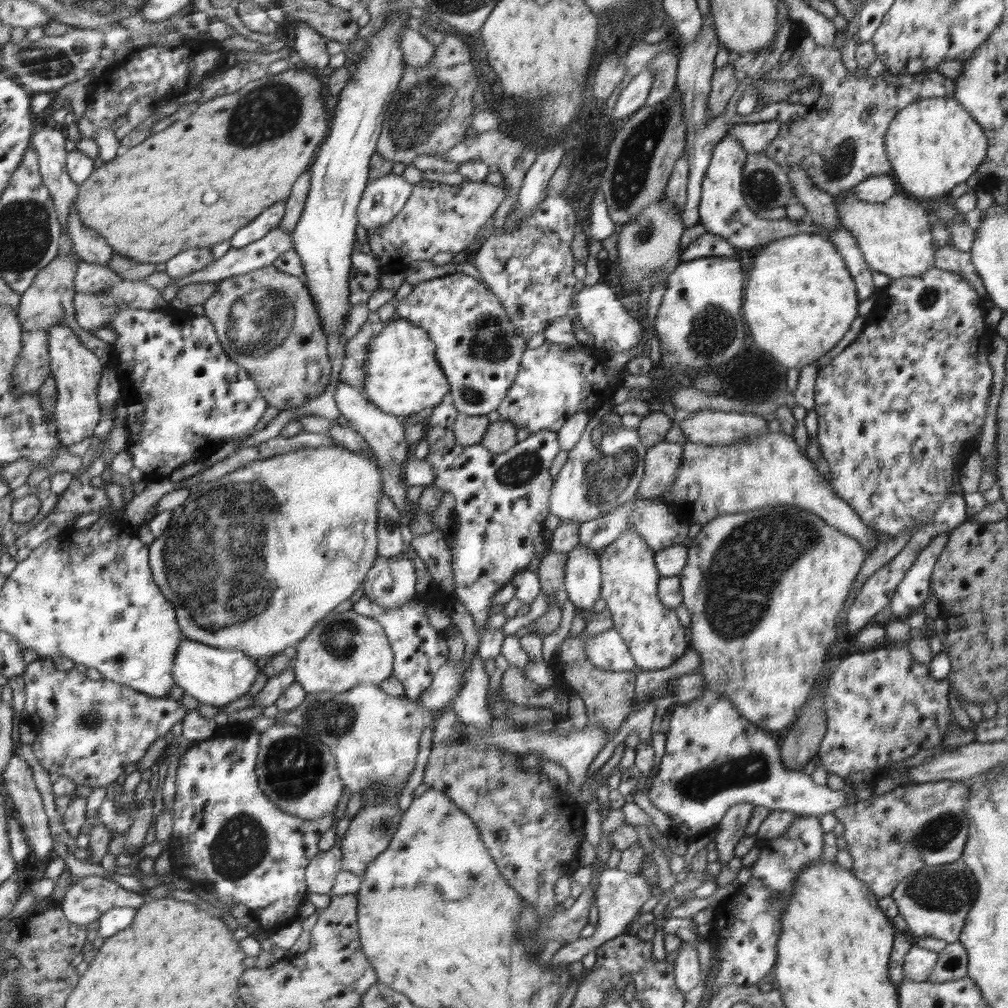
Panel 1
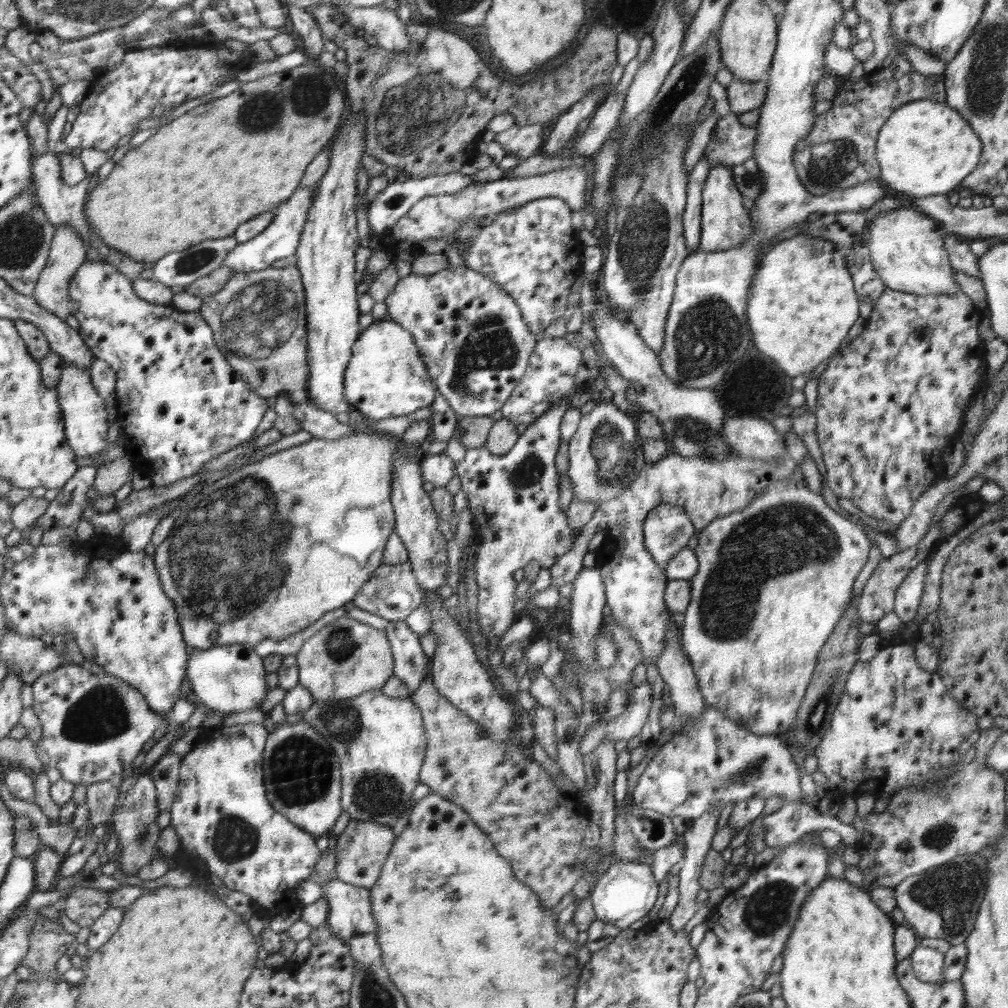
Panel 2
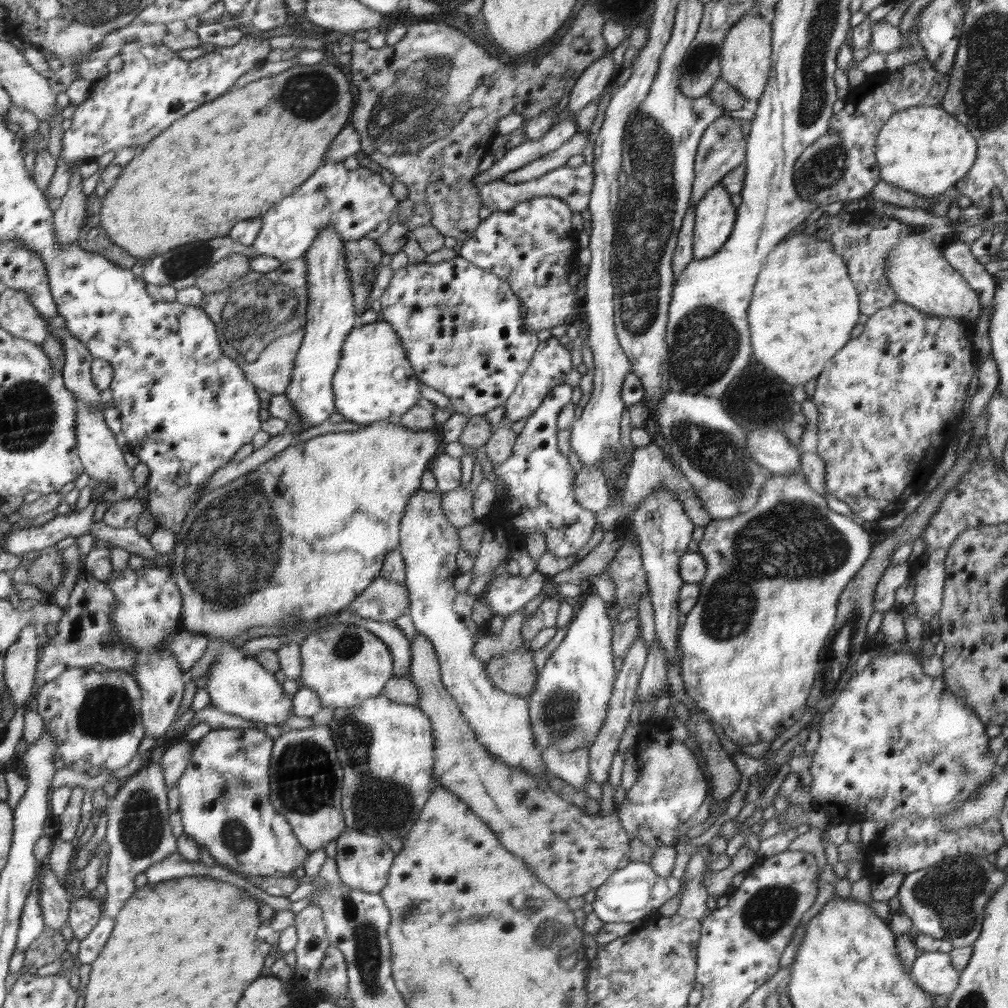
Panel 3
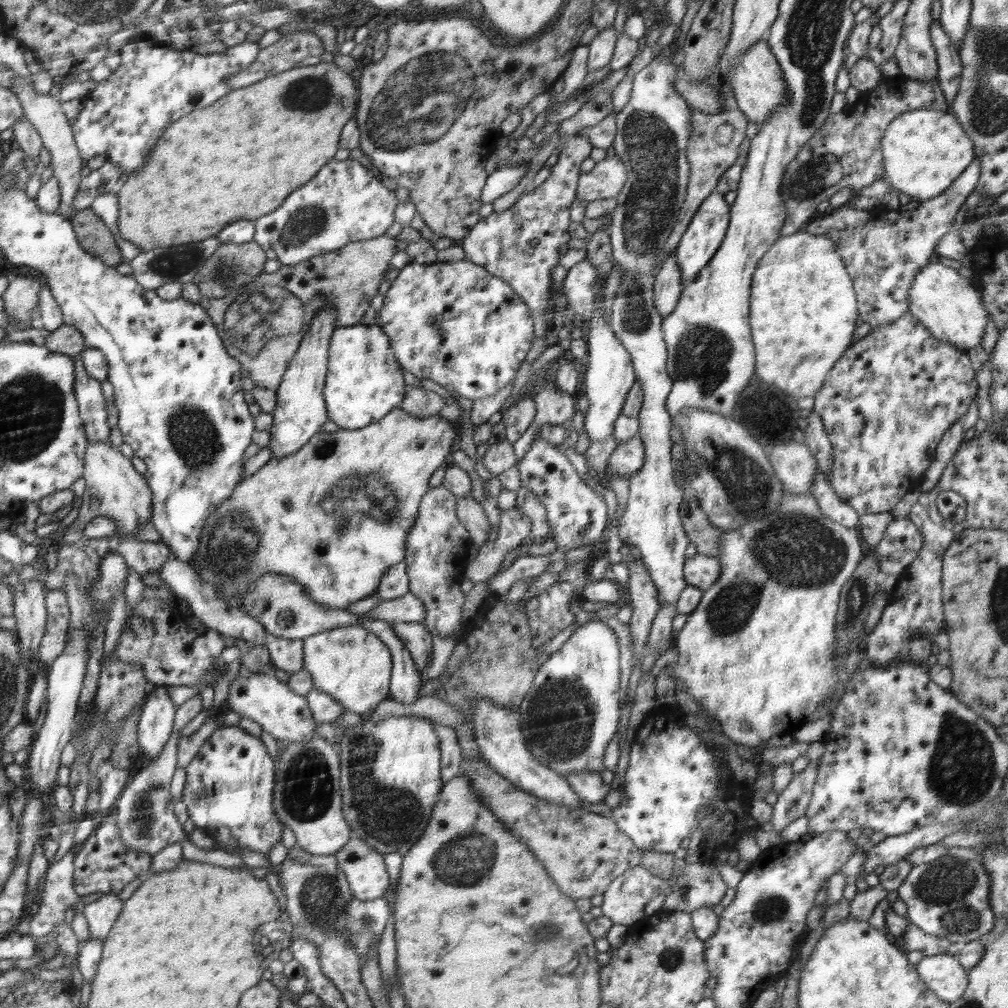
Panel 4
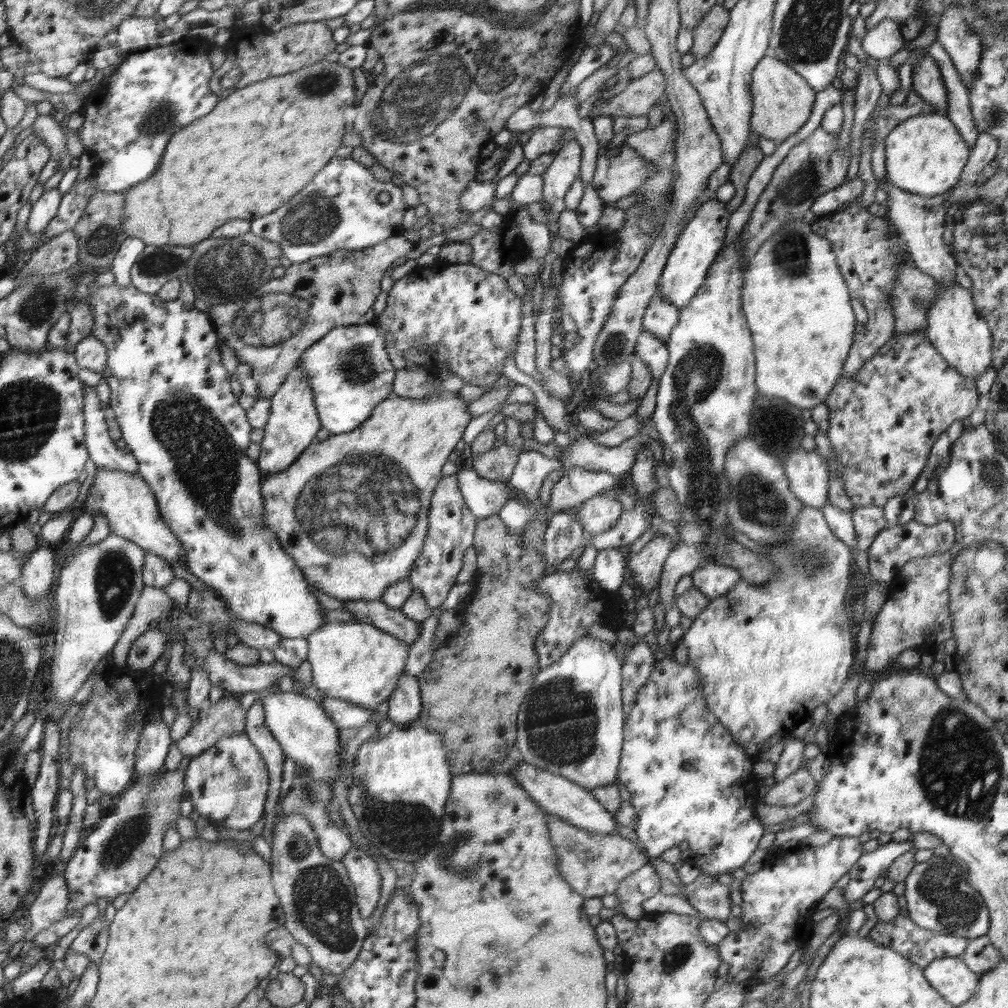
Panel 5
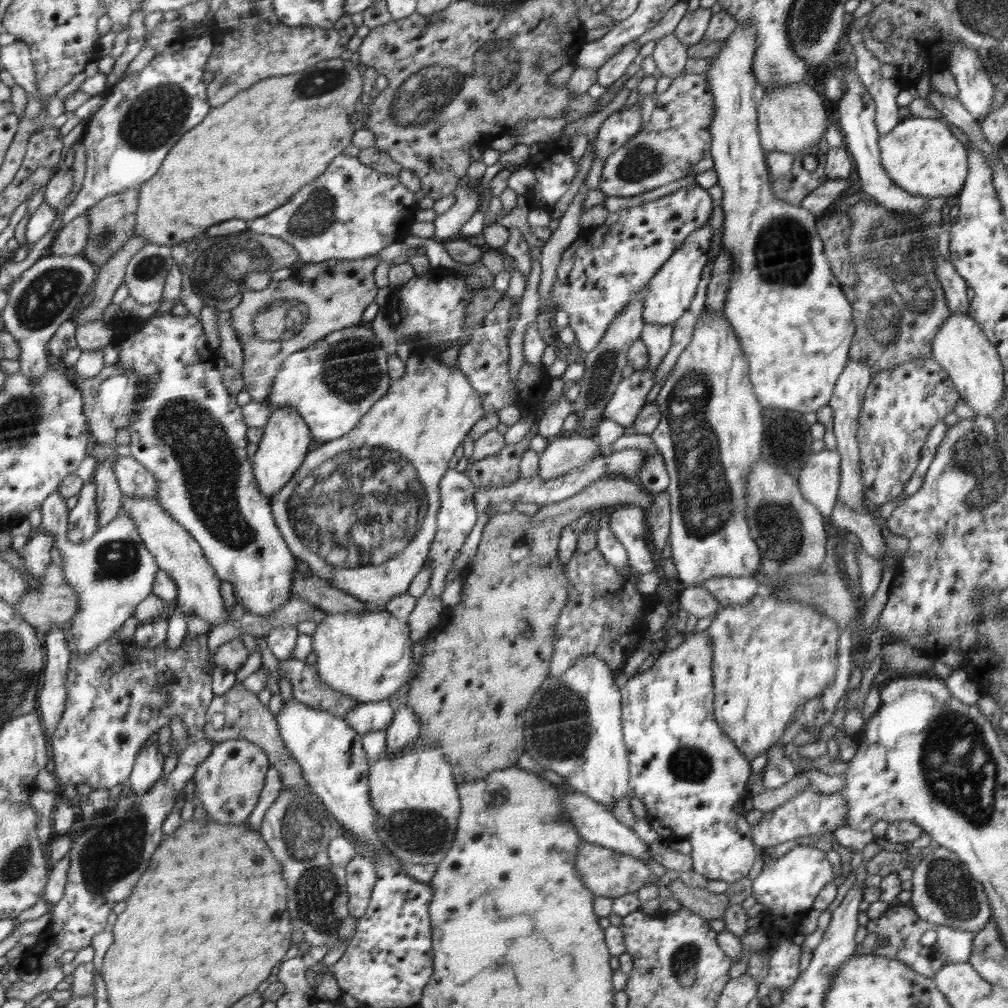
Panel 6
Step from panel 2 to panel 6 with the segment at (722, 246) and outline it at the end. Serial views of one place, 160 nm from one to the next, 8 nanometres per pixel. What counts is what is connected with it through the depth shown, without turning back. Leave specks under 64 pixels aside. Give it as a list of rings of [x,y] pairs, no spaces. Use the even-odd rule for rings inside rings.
[[[709,221],[698,228],[698,231],[690,233],[685,238],[682,247],[676,249],[674,255],[670,256],[670,259],[649,280],[648,293],[646,293],[642,311],[644,324],[675,325],[678,319],[685,314],[696,294],[700,278],[702,278],[702,268],[709,260],[708,253],[713,233]]]

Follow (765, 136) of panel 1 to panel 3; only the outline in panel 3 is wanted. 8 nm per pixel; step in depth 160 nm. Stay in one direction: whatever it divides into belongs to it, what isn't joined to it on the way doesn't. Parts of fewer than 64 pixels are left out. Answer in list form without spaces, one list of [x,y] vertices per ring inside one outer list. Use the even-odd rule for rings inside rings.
[[[723,114],[702,133],[695,154],[695,180],[692,185],[689,207],[696,207],[710,189],[718,185],[733,168],[740,166],[745,161],[747,138],[742,133],[742,124],[743,121],[740,119]],[[727,131],[728,136],[725,135]]]

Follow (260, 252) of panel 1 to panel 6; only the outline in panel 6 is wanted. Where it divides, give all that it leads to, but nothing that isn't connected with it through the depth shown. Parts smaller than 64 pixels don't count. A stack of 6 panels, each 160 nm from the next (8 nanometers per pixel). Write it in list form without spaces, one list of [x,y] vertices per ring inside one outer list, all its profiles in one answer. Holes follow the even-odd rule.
[[[338,155],[326,170],[312,183],[298,190],[292,199],[269,215],[250,222],[250,231],[285,240],[298,252],[303,263],[322,263],[331,259],[364,259],[380,253],[394,243],[404,242],[416,220],[418,202],[414,192],[398,182],[398,175],[380,174],[377,170],[362,164],[358,157]]]

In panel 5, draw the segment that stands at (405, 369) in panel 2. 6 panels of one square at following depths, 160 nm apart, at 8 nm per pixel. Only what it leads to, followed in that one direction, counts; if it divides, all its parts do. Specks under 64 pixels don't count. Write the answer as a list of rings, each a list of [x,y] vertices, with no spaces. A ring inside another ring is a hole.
[[[364,321],[361,325],[334,328],[300,355],[297,366],[303,368],[310,388],[313,389],[317,415],[322,416],[322,428],[329,430],[332,435],[347,433],[358,428],[370,416],[374,407],[390,396],[392,380],[395,379],[394,374],[397,372],[394,372],[384,346],[386,346],[384,336],[378,334],[376,323]]]

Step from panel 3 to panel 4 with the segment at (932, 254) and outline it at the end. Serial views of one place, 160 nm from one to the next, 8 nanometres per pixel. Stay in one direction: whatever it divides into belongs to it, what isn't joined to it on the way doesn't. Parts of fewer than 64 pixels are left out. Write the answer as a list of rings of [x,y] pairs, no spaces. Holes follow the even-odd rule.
[[[939,261],[928,262],[914,277],[909,290],[909,312],[932,336],[953,344],[958,350],[967,352],[981,342],[988,319],[988,311],[983,305],[981,291],[971,279]]]

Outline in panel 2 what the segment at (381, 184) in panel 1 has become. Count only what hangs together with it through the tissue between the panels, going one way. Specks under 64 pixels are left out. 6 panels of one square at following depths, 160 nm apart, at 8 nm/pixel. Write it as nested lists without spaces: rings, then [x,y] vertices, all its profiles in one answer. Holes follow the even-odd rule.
[[[442,173],[426,176],[424,178],[410,177],[404,182],[399,182],[398,179],[394,183],[386,186],[382,193],[378,193],[378,197],[370,203],[367,208],[367,221],[372,234],[383,234],[390,229],[400,218],[404,217],[413,207],[416,202],[422,198],[435,195],[454,194],[464,191],[466,186],[474,183],[470,175],[462,173]]]

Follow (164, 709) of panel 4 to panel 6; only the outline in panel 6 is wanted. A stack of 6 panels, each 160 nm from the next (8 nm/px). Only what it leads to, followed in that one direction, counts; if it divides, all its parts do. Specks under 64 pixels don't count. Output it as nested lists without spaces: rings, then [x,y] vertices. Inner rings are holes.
[[[158,742],[146,750],[143,750],[138,755],[137,762],[134,763],[133,774],[127,780],[129,782],[126,787],[138,796],[154,786],[154,783],[160,778],[162,774],[162,766],[164,766],[164,755],[158,750]]]

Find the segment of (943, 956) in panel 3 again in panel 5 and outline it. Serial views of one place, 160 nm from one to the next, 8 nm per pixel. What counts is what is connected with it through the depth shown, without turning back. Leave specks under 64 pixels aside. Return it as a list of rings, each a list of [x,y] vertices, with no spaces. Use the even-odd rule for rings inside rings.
[[[962,957],[933,960],[923,969],[932,988],[955,1007],[964,1004],[977,990],[980,975],[972,972]]]

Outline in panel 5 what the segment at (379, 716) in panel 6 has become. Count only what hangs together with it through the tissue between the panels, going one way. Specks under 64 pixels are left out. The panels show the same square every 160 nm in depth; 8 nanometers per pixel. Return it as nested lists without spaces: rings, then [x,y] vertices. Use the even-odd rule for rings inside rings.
[[[324,696],[320,704],[338,730],[367,726],[373,714],[373,710],[360,708],[335,697]]]

